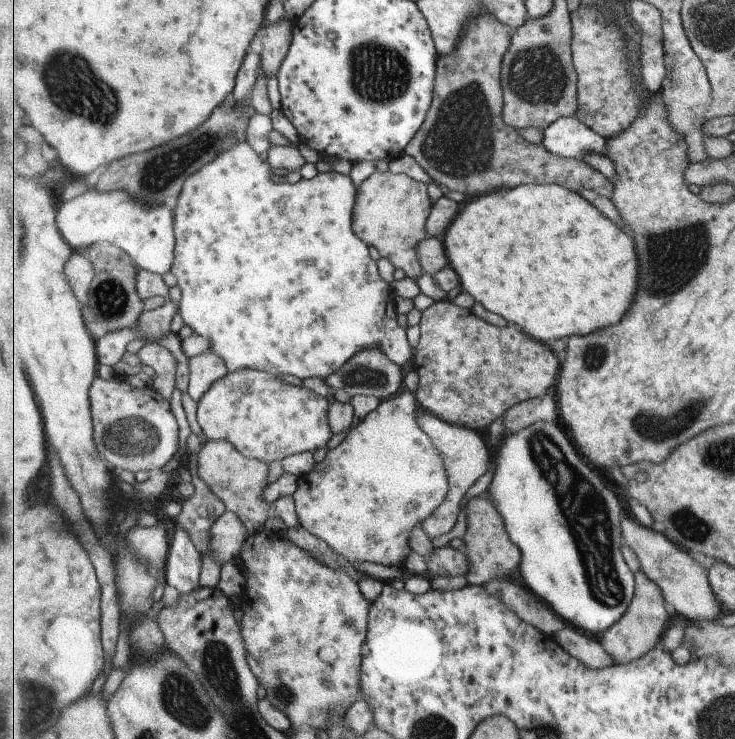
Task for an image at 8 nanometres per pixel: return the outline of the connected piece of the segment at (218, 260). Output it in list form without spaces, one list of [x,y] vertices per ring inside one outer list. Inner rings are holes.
[[[241,141],[227,152],[219,154],[212,163],[186,180],[177,206],[174,208],[176,247],[171,272],[177,278],[177,285],[182,292],[179,312],[193,332],[209,338],[212,344],[211,351],[219,353],[225,359],[229,371],[235,372],[250,368],[267,371],[276,377],[289,374],[301,380],[314,376],[324,380],[325,377],[337,372],[360,350],[375,347],[385,352],[398,365],[413,360],[414,349],[407,340],[407,330],[401,328],[397,322],[395,293],[391,290],[389,283],[381,278],[379,266],[371,258],[369,246],[353,234],[355,198],[357,198],[357,186],[351,180],[351,176],[334,171],[318,173],[312,179],[301,179],[294,184],[273,182],[272,166],[267,160],[263,162],[259,154],[246,141]]]

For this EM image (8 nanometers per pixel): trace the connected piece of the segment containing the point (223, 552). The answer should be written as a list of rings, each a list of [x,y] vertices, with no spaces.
[[[226,510],[213,525],[210,535],[214,557],[222,566],[229,561],[239,562],[240,552],[249,535],[242,518],[235,512]]]

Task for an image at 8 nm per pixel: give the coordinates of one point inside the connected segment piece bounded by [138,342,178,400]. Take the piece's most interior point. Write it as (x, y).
(157, 356)

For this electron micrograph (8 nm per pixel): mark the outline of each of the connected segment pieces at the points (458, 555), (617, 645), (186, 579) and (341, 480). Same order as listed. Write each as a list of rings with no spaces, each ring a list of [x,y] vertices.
[[[448,545],[435,549],[426,564],[428,575],[431,578],[444,576],[465,578],[470,570],[469,558],[461,550]]]
[[[643,570],[636,572],[636,591],[633,602],[627,609],[625,615],[615,623],[613,627],[608,628],[600,639],[603,646],[612,656],[614,663],[630,663],[639,660],[650,650],[660,646],[659,640],[662,640],[665,630],[671,620],[671,610],[663,594],[662,588],[651,580],[651,577]]]
[[[178,528],[171,543],[171,552],[166,560],[165,582],[180,594],[200,590],[200,576],[203,558],[193,547],[192,538],[182,528]]]
[[[409,390],[399,394],[398,397],[381,401],[381,404],[373,412],[370,412],[356,427],[349,430],[341,443],[334,449],[329,450],[327,456],[320,463],[316,463],[315,468],[306,479],[300,480],[302,485],[293,494],[300,524],[311,534],[323,539],[328,546],[334,549],[334,554],[346,562],[370,562],[385,566],[403,567],[407,554],[411,552],[411,548],[409,548],[411,530],[417,525],[423,524],[424,520],[435,512],[436,508],[439,508],[446,499],[450,490],[450,477],[448,476],[442,453],[438,451],[430,436],[419,426],[417,416],[419,416],[421,410],[416,394]]]

